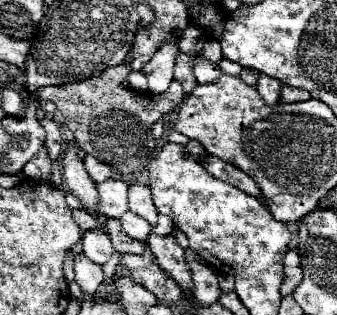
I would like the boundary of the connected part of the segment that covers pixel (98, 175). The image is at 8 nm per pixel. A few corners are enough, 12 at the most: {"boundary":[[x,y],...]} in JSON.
{"boundary":[[92,155],[84,157],[88,175],[94,183],[110,179],[112,169]]}

